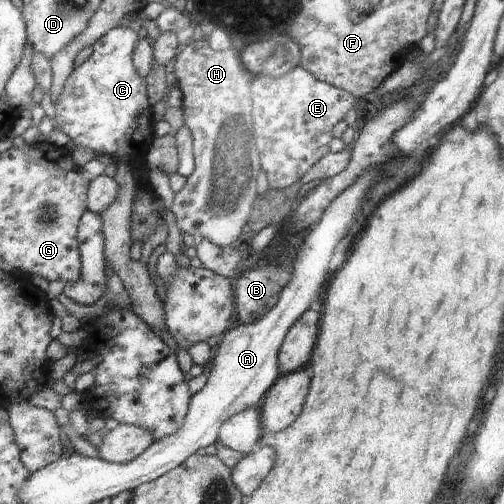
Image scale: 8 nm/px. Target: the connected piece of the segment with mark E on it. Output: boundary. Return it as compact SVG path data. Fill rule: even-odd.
M299 66L278 77L256 75L255 80L251 82L251 98L253 98L251 116L254 116L255 146L259 148L259 166L265 174L268 188L275 188L275 190L283 190L287 186L297 184L313 164L329 152L331 128L353 109L355 99L352 94L343 89L318 81Z

